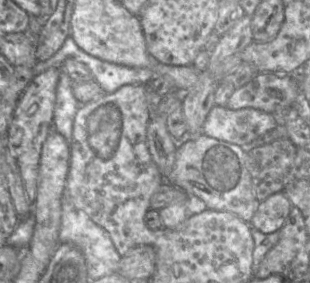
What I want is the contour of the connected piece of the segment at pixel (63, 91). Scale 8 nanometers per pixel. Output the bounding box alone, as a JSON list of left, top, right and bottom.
[53,67,81,145]

